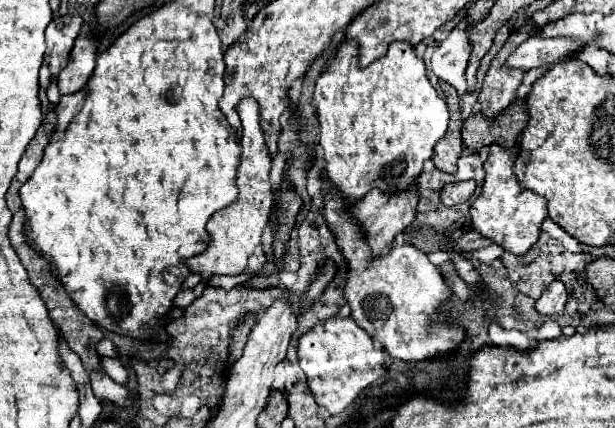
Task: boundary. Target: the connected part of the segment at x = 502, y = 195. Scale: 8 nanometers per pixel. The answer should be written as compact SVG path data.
M490 146L488 160L484 162L486 180L482 186L482 194L474 200L470 206L470 218L472 218L472 230L480 232L484 238L492 240L494 244L502 246L510 254L526 254L532 244L536 244L540 236L540 226L546 212L546 200L542 196L536 196L530 190L524 190L516 176L514 176L514 158L518 154L518 148L500 148Z

